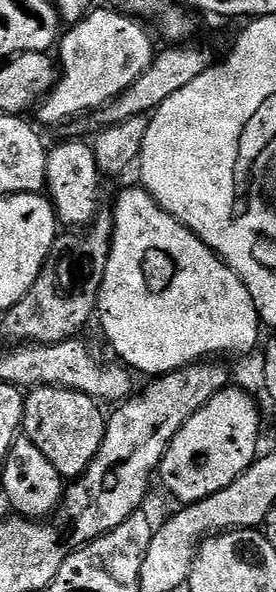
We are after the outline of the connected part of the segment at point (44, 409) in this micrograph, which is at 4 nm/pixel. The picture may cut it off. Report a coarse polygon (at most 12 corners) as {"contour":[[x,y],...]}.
{"contour":[[75,389],[25,394],[22,429],[64,479],[90,466],[107,414]]}

